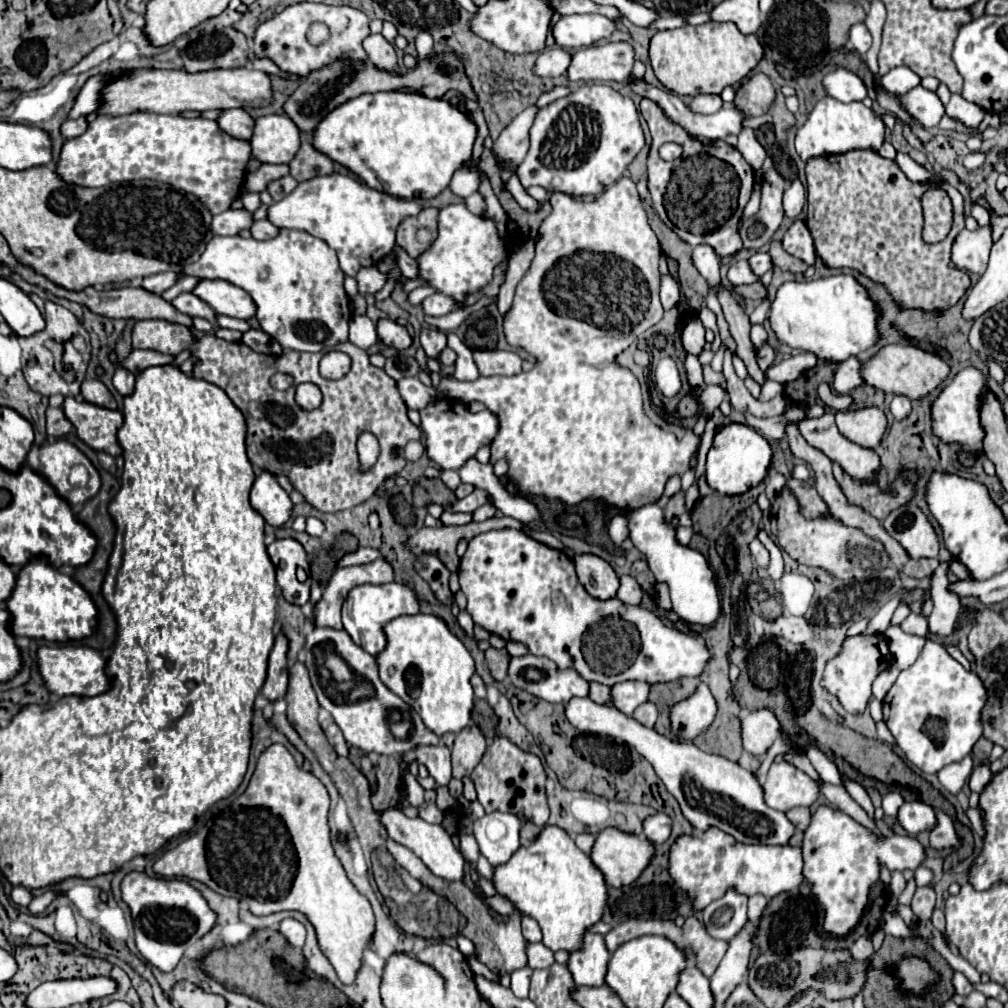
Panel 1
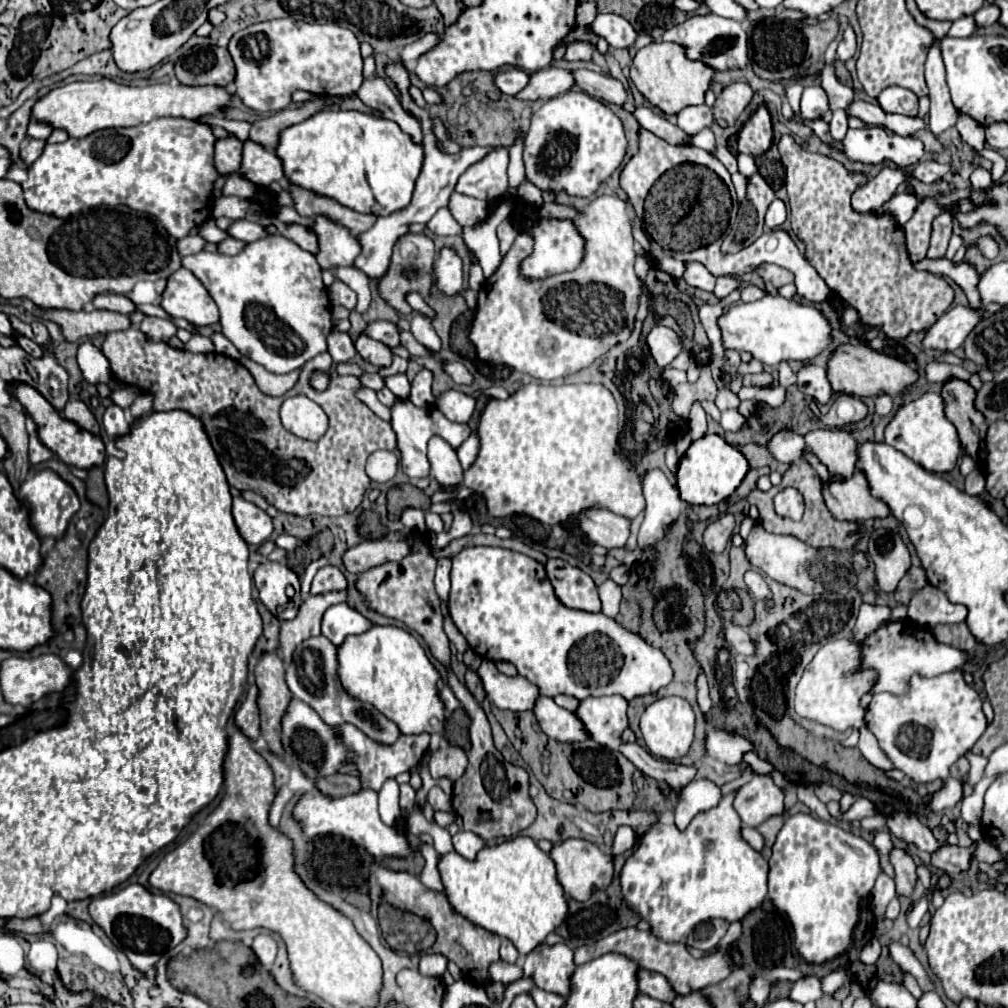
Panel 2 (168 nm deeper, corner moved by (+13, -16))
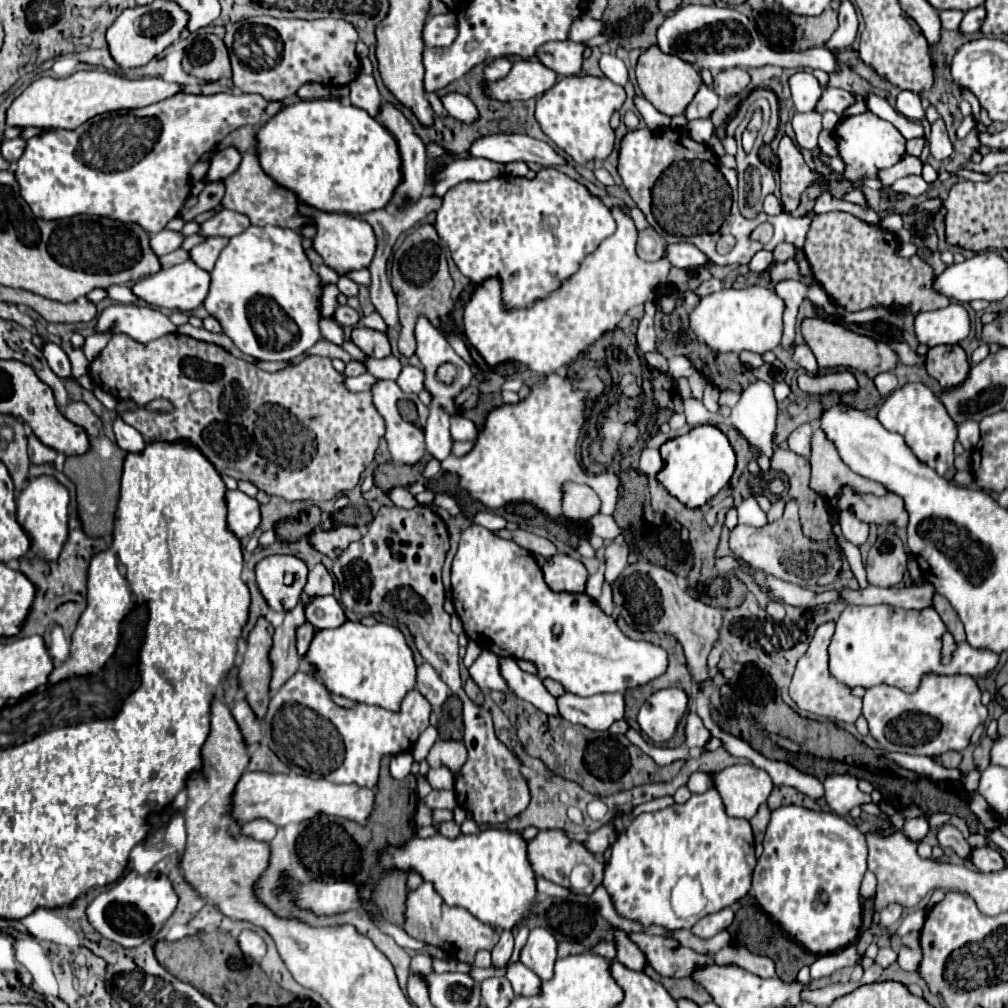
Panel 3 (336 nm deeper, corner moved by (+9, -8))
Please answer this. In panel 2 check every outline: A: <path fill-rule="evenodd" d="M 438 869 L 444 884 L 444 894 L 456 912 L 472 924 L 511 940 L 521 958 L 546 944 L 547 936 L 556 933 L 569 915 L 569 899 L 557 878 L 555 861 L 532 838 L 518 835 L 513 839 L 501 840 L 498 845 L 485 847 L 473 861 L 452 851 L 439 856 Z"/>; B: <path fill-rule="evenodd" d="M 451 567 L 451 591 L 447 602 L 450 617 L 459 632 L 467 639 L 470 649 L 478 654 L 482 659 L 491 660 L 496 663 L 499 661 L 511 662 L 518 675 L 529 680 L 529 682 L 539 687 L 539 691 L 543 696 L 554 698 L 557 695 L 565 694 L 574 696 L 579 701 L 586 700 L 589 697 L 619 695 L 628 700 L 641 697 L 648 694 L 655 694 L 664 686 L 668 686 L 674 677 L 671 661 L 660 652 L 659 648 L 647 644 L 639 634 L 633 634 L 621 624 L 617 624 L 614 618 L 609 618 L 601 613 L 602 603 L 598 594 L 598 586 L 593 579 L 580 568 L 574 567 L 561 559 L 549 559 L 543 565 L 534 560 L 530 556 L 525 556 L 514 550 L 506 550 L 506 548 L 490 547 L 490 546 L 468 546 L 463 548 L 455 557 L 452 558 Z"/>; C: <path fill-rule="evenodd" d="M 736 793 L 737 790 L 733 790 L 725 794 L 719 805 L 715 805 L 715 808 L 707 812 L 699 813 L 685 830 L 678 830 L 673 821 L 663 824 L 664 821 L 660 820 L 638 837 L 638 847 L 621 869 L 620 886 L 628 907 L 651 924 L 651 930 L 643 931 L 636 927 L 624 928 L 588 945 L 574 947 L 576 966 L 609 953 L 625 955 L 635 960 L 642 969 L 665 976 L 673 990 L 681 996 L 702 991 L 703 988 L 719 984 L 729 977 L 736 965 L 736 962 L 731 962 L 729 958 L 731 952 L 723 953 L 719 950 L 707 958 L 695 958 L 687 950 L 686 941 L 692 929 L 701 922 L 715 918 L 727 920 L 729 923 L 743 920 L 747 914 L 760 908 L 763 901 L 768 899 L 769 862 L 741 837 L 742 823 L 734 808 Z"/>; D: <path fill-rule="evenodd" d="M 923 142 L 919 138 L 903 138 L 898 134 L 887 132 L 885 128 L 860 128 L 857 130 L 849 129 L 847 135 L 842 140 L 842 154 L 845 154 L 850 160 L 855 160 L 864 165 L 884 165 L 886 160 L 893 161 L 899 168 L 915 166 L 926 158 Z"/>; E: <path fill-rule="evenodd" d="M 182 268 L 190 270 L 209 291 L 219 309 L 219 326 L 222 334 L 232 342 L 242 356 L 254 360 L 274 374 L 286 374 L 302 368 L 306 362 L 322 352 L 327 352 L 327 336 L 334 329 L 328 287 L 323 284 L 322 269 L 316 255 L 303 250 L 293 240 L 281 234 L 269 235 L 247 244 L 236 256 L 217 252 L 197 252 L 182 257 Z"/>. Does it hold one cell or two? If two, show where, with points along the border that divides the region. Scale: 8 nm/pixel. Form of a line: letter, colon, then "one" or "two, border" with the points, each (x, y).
A: one
B: two, border (544, 565), (545, 574), (553, 588), (554, 595), (561, 602), (575, 609), (600, 613)
C: two, border (650, 931), (666, 941), (683, 941), (685, 943)
D: one
E: one

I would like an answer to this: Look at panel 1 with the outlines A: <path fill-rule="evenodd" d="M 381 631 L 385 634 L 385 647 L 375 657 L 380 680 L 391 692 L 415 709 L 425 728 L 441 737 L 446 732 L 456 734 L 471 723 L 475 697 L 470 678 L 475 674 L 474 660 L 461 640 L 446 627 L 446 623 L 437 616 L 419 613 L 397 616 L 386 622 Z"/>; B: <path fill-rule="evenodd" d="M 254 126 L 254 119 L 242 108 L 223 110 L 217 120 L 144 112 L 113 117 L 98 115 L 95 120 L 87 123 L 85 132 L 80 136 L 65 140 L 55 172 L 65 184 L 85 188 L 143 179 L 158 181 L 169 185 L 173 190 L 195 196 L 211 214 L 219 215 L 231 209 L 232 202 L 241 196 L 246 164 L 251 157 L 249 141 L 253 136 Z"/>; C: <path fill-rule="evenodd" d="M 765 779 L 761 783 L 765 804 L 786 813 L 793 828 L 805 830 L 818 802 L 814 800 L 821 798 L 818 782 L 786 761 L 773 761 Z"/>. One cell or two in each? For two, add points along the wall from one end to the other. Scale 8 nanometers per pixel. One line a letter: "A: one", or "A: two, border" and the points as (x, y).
A: one
B: two, border (217, 120), (217, 124), (228, 134), (248, 142)
C: two, border (812, 808), (810, 806), (797, 805), (785, 812)

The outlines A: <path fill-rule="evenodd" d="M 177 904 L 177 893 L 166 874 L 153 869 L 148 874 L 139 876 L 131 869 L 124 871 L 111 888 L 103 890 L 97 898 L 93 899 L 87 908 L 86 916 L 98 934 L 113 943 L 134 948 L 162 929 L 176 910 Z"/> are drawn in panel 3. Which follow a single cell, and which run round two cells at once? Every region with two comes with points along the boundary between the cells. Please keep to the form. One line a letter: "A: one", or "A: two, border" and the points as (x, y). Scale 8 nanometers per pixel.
A: one

